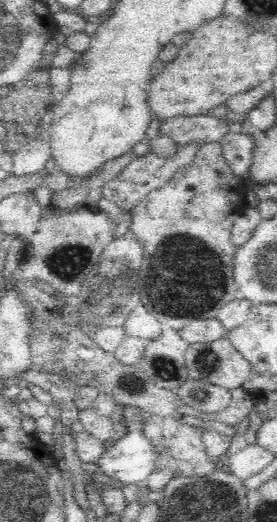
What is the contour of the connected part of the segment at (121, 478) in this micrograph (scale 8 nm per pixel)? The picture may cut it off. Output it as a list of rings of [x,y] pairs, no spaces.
[[[142,430],[130,431],[106,449],[94,464],[97,472],[106,474],[121,486],[139,484],[152,474],[156,451]]]

